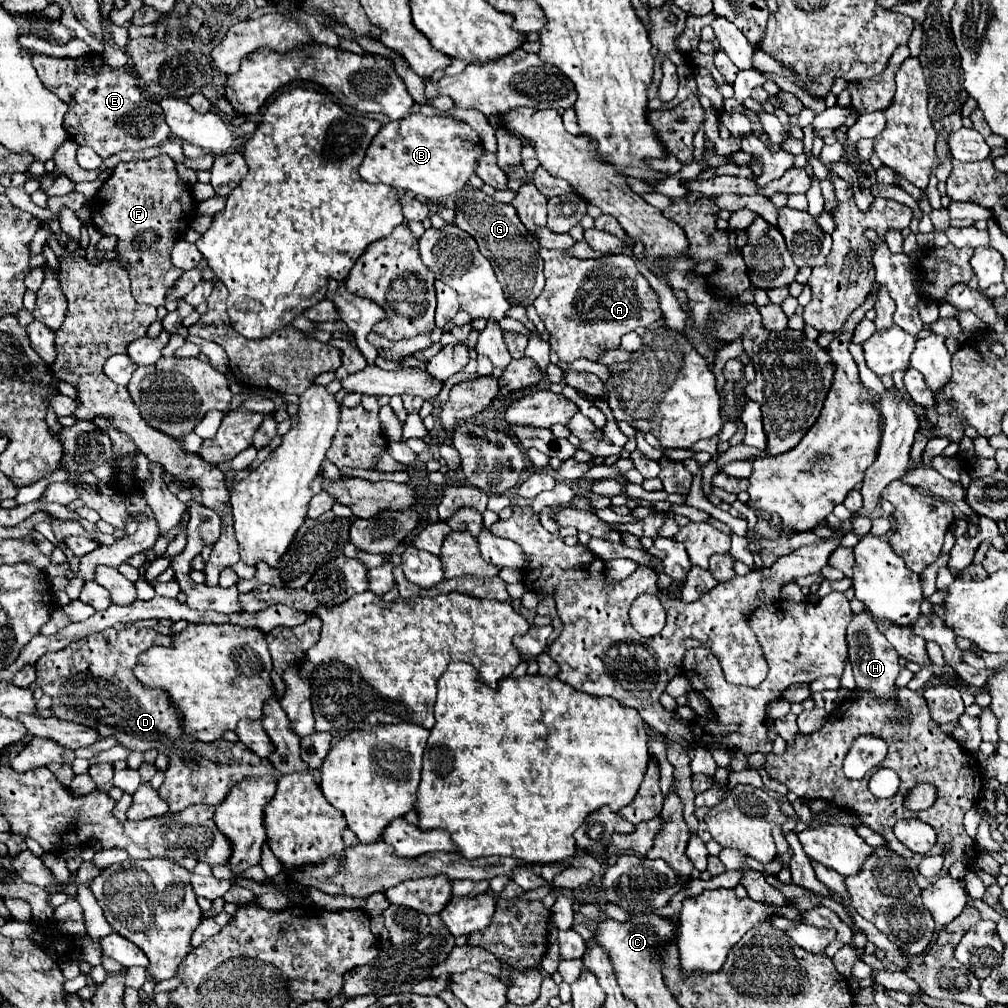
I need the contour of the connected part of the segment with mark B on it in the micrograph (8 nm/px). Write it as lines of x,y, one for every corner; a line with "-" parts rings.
411,113
401,121
389,121
381,127
367,149
359,175
367,183
385,183
399,191
411,191
417,197
443,201
469,183
483,155
485,149
477,133
469,131
467,123
449,117

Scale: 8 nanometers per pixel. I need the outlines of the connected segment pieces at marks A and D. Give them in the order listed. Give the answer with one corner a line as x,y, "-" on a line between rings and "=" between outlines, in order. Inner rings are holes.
541,249
539,255
545,261
545,287
541,295
535,299
535,309
549,329
551,349
557,351
563,363
571,363
579,357
587,357
595,361
599,351
617,349
621,335
635,331
637,327
649,327
657,319
661,319
659,299
655,291
649,287
645,277
637,271
635,261
625,255
603,255
599,259
575,259
569,255
553,255
549,249
=
105,629
93,637
85,637
67,645
57,653
47,653
35,665
37,685
45,695
53,699
53,713
59,719
89,725
101,733
101,737
117,737
119,743
131,751
157,749
169,757
169,769
165,781
157,789
161,799
169,805
171,813
183,811
189,805
217,807
229,795
237,783
247,777
271,775
275,779
281,773
269,759
253,755
241,743
229,743
217,739
215,743
201,743
193,735
185,733
179,709
163,689
147,689
137,677
135,667
143,651
155,645
169,645
171,637
161,635
155,629

